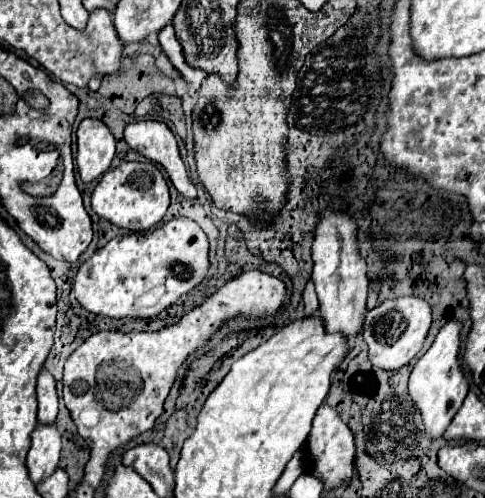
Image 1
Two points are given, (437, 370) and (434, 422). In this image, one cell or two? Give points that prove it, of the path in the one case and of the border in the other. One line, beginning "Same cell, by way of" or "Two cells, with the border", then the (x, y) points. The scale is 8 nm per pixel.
Same cell, by way of (442, 397)

